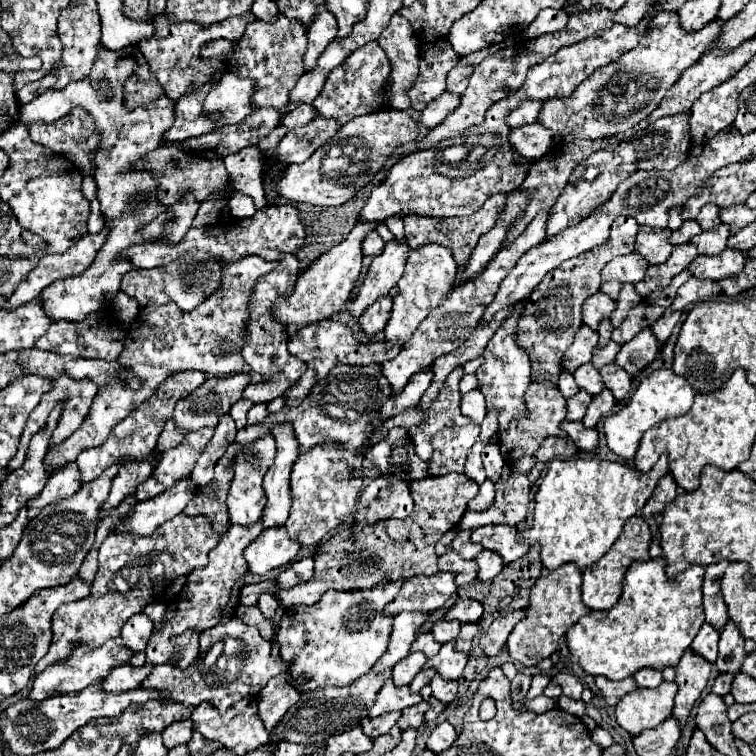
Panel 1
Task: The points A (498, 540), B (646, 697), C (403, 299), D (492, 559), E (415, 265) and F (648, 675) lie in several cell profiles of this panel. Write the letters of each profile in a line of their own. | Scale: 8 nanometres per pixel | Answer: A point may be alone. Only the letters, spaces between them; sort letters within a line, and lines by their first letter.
A
B
C E
D
F

